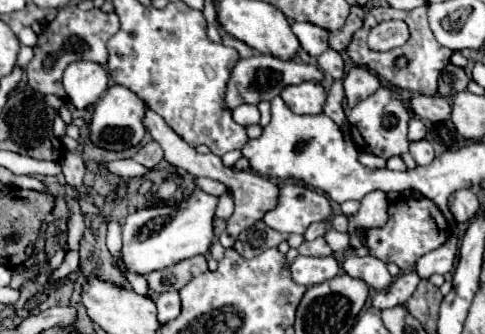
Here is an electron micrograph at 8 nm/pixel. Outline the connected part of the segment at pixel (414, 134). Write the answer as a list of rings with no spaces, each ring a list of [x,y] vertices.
[[[411,118],[409,122],[409,140],[421,140],[425,138],[425,126],[419,118]]]

